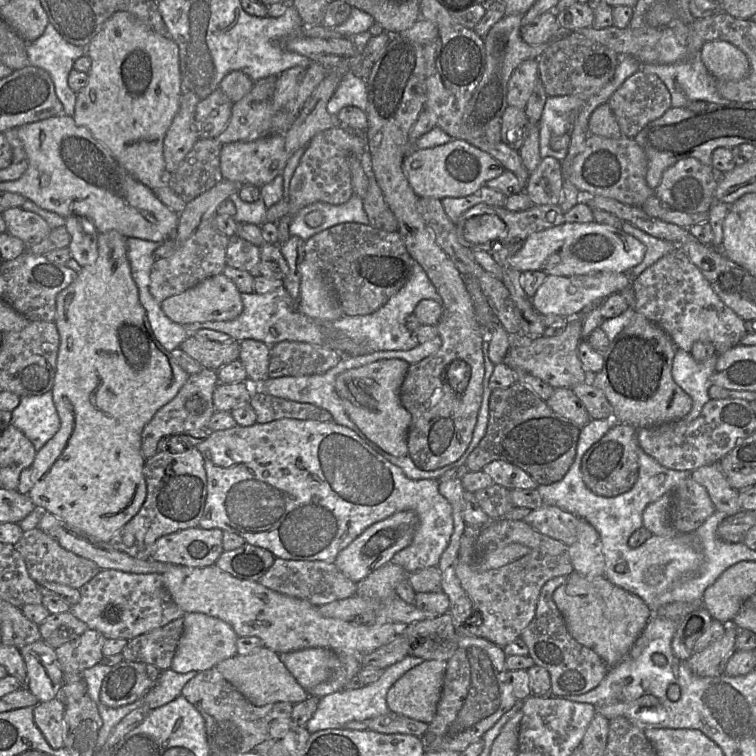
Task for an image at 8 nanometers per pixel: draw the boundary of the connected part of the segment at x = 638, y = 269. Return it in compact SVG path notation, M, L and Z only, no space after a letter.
M623 222L621 229L640 240L646 246L646 254L641 263L629 271L631 279L638 277L646 268L653 265L663 256L672 253L678 247L670 241L649 235L628 222Z

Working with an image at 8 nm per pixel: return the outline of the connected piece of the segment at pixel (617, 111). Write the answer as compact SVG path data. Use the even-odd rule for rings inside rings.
M637 71L628 77L610 96L608 104L619 124L622 134L633 138L648 123L661 117L671 108L671 95L666 85L657 75Z

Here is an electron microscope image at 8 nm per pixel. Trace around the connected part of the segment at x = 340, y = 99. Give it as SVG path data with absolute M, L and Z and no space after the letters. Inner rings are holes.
M347 73L328 102L327 110L337 119L338 112L348 106L366 111L368 106L367 77Z

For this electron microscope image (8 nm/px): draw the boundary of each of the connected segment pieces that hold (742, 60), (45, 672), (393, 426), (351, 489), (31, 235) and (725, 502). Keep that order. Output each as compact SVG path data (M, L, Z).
M721 40L706 42L701 49L701 60L717 80L739 81L748 75L750 69L746 54Z
M41 639L23 646L20 653L27 671L25 687L39 702L59 697L64 672L58 663L55 649Z
M382 359L346 370L335 380L336 393L348 417L370 441L395 457L408 455L407 434L411 415L401 403L400 388L409 366L401 359Z
M283 418L269 423L255 423L252 426L236 425L226 430L209 432L208 437L196 445L203 456L207 478L207 494L203 514L198 527L202 529L220 529L241 536L246 543L269 550L276 558L286 560L326 561L334 563L338 553L346 548L364 530L376 522L401 511L413 511L418 516L418 526L409 546L397 552L390 562L401 566L406 572L434 567L450 542L453 533L452 506L439 491L437 479L413 480L403 470L377 453L350 428L333 421L319 422L314 420L298 420Z
M21 207L4 209L2 217L6 224L6 232L21 239L26 246L40 243L52 230L42 217Z
M718 462L700 466L690 476L705 487L716 510L724 512L726 518L744 510L739 502L739 492L728 483Z

